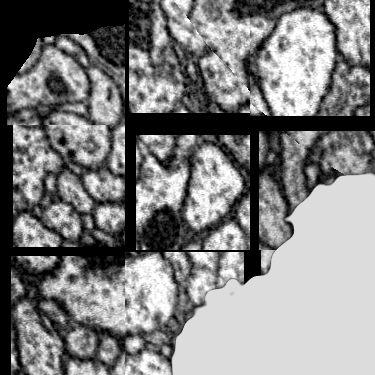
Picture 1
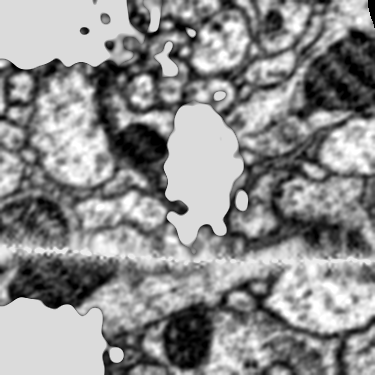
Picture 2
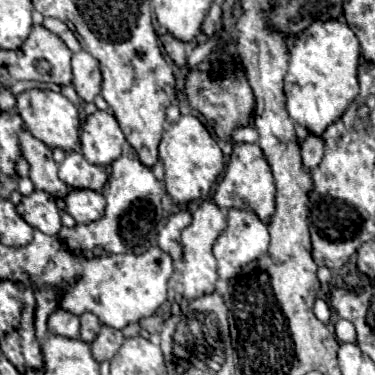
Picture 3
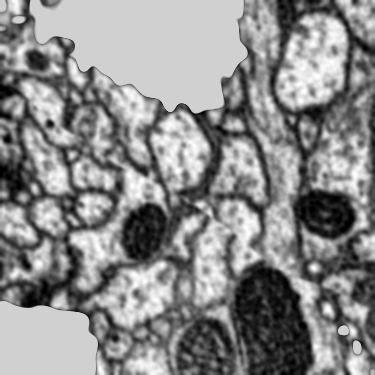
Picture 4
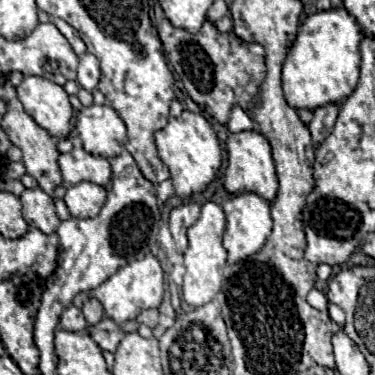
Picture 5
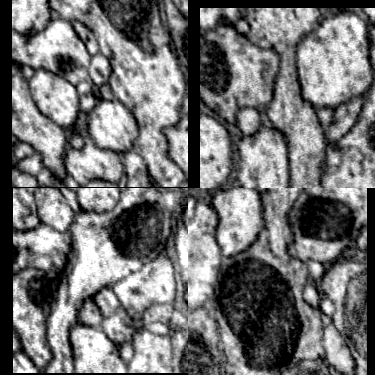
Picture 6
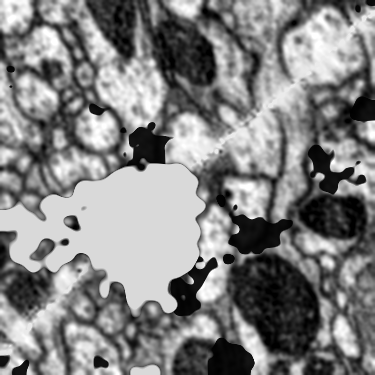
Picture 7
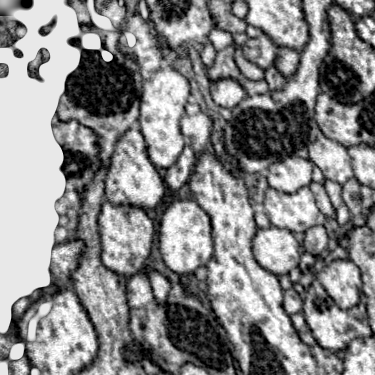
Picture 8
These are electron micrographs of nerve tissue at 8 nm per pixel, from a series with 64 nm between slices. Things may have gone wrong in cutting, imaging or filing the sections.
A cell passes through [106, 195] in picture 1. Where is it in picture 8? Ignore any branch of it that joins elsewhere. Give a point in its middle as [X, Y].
[296, 211]

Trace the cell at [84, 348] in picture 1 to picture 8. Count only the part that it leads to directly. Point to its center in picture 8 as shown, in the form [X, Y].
[287, 61]

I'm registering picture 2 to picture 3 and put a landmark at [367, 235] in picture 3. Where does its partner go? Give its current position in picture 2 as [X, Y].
[180, 373]

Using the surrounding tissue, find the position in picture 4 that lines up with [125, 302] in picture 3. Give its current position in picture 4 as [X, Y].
[134, 307]

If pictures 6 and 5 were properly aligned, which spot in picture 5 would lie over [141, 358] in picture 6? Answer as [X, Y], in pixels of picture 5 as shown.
[128, 360]

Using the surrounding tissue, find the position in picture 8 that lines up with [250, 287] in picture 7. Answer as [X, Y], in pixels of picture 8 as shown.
[125, 86]

